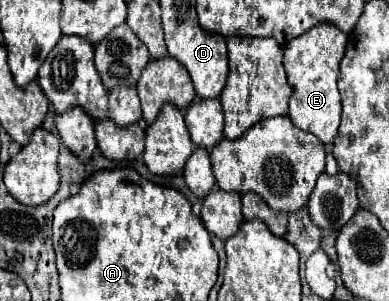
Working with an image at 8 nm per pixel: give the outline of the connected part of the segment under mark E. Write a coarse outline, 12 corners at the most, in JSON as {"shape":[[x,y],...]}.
{"shape":[[313,25],[285,45],[289,117],[323,143],[341,121],[347,35]]}

